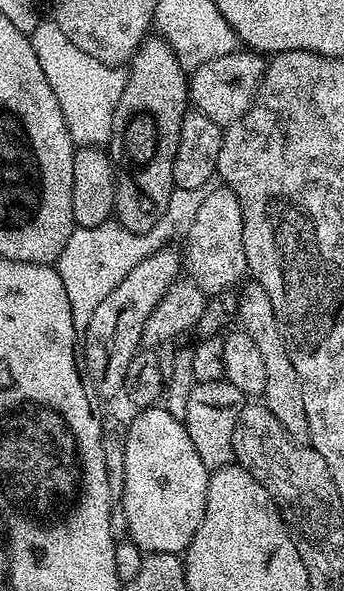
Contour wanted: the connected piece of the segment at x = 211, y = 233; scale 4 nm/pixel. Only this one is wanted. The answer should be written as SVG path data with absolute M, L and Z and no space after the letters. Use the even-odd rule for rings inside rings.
M222 186L207 197L193 217L192 226L186 232L187 254L185 250L185 270L190 281L196 282L208 296L218 296L232 288L238 287L248 273L245 260L245 240L243 239L243 213L237 196L228 186Z

